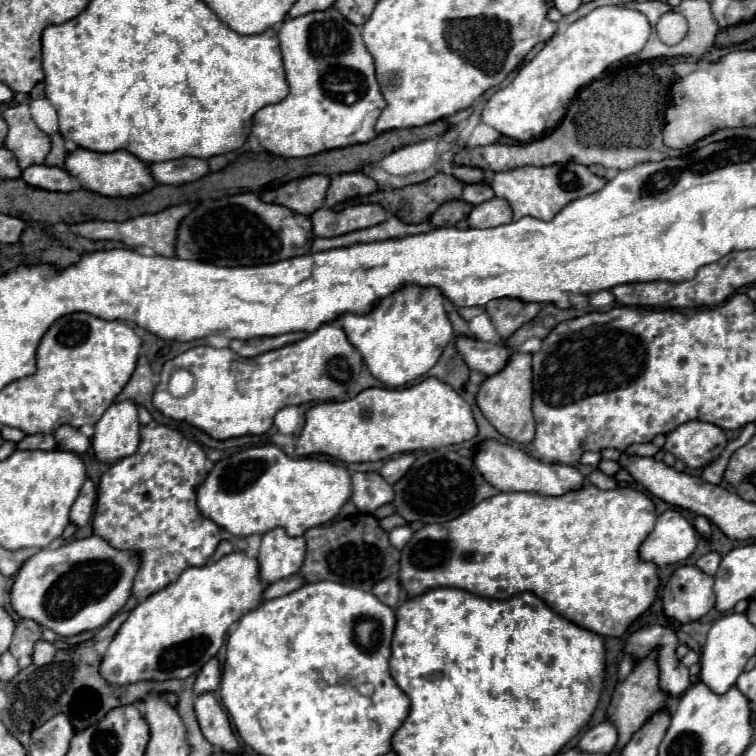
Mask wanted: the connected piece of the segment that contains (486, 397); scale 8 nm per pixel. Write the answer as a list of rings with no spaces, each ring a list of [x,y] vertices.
[[[513,352],[505,368],[493,376],[487,376],[477,392],[477,404],[483,416],[495,426],[495,430],[519,444],[529,444],[535,436],[535,422],[531,414],[531,354]]]

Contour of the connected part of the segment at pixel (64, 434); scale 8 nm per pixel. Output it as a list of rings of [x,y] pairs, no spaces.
[[[61,426],[55,434],[55,442],[59,450],[67,450],[67,452],[75,452],[75,454],[85,454],[89,448],[89,438],[83,436],[77,428],[73,426]]]

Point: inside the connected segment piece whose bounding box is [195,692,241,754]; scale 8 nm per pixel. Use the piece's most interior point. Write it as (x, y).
(214, 723)

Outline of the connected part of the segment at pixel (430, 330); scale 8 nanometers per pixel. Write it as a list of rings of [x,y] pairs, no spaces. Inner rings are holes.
[[[405,286],[387,296],[379,306],[365,314],[345,314],[339,318],[349,342],[361,352],[369,372],[391,388],[405,386],[427,374],[439,360],[443,348],[453,340],[453,328],[443,308],[443,294],[437,288]]]

